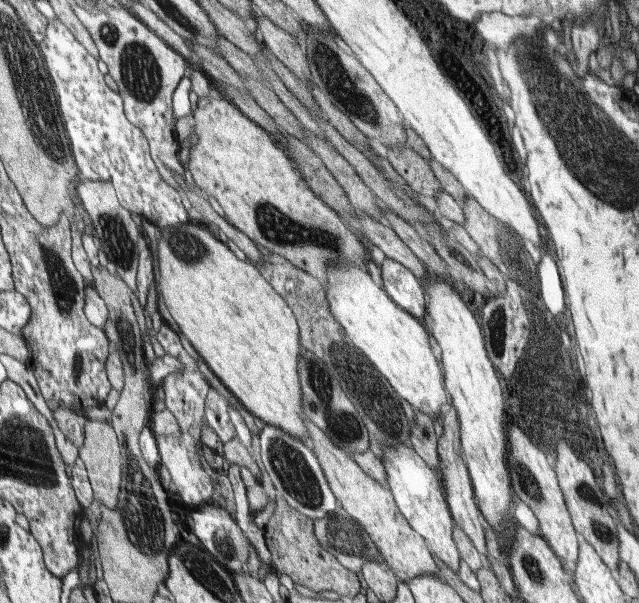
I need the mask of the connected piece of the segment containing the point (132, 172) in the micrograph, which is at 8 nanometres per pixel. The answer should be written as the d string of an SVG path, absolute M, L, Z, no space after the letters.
M58 18L48 21L47 36L40 41L40 50L59 95L60 114L82 179L94 182L110 180L121 206L144 215L158 228L188 223L188 212L182 206L180 190L168 185L160 175L159 167L151 157L147 136L127 118L122 96L106 86L96 58L78 44Z

